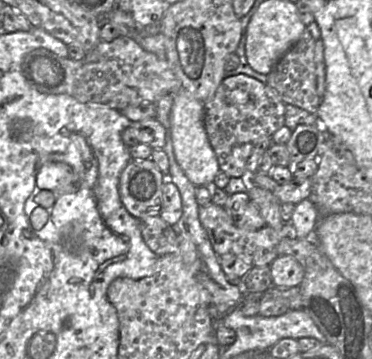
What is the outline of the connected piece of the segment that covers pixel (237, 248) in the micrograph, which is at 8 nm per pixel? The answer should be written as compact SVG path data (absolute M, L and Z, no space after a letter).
M213 203L199 207L199 220L207 232L213 250L219 257L228 253L244 254L251 257L253 266L259 267L269 266L278 256L277 246L280 240L293 234L289 223L285 223L281 229L274 229L268 225L254 231L239 228L223 206Z

